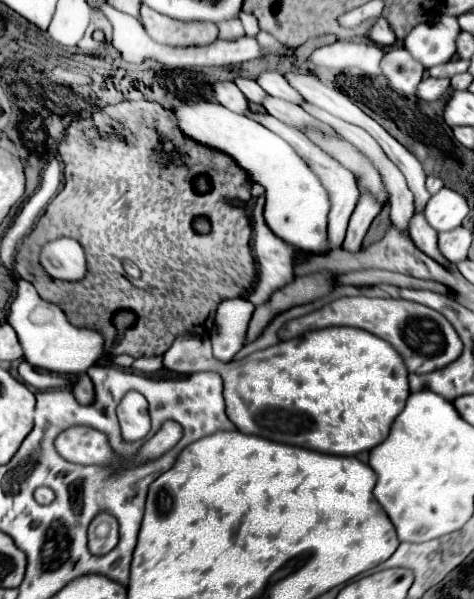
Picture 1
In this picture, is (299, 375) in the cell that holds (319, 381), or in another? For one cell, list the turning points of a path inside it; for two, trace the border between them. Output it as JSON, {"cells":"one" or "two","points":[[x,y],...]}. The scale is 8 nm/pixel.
{"cells":"one","points":[[309,375]]}

